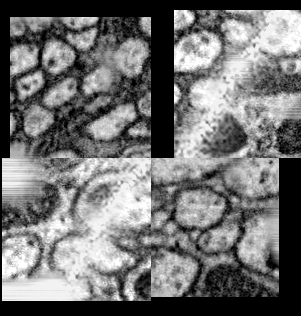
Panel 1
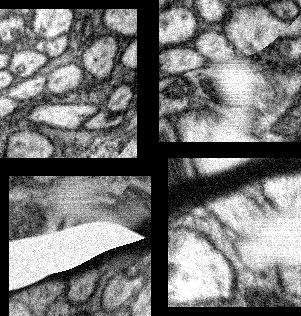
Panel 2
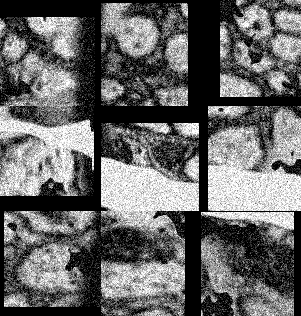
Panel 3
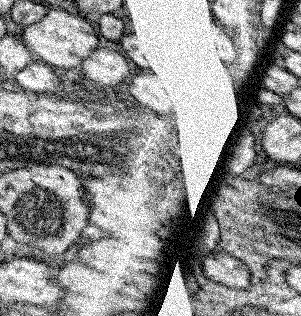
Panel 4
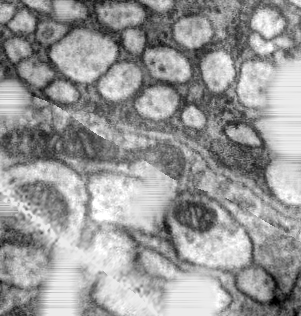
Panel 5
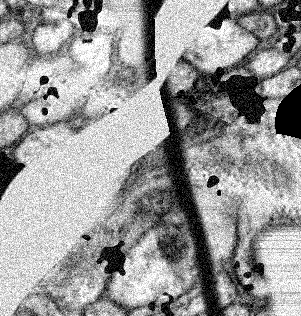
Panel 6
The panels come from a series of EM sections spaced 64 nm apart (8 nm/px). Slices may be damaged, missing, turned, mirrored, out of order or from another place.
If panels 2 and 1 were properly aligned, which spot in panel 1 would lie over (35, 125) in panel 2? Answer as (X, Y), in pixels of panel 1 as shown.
(68, 146)

